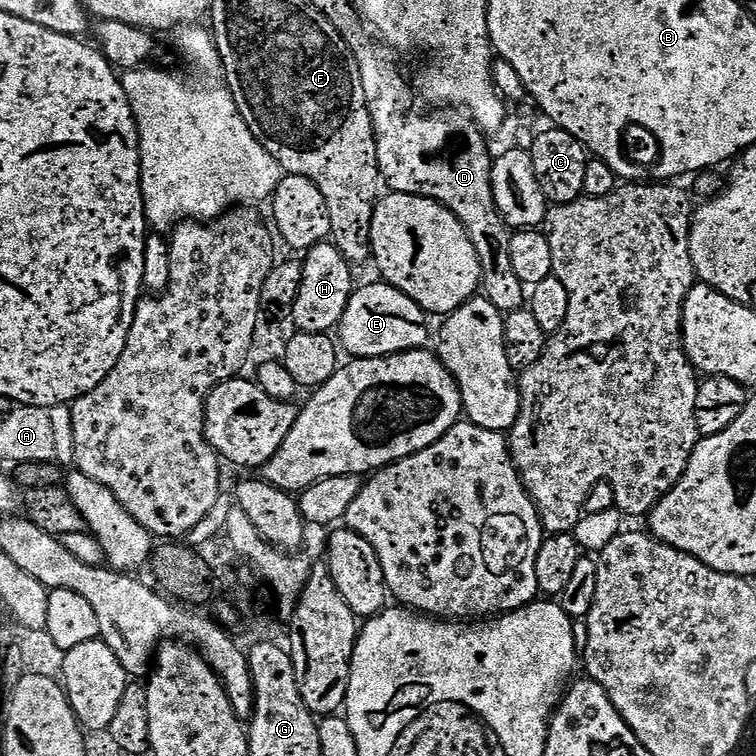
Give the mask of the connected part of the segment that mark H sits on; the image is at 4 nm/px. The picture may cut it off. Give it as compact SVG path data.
M335 243L315 244L307 249L302 263L302 286L290 313L290 320L301 332L331 333L339 325L342 314L350 302L354 291L352 284L353 265L336 249Z

